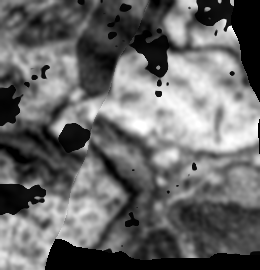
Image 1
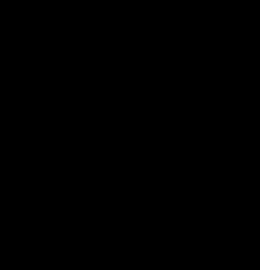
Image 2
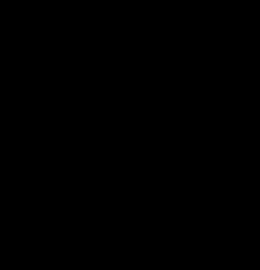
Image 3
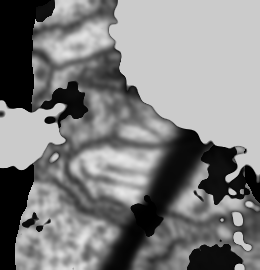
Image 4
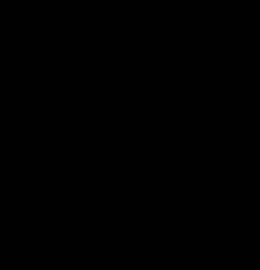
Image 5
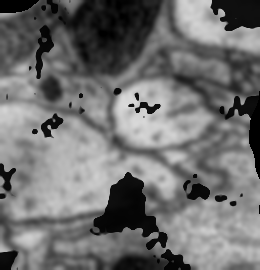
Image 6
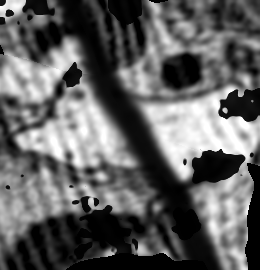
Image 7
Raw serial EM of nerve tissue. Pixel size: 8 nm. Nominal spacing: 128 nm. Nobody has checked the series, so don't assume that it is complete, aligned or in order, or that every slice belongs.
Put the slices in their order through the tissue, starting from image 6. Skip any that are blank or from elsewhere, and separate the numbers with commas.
6, 7, 4, 1

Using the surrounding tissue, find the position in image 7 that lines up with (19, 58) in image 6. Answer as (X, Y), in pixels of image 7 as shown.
(221, 35)

